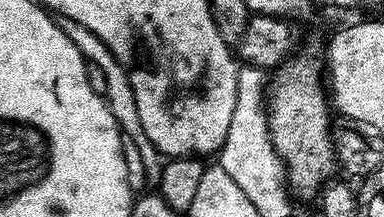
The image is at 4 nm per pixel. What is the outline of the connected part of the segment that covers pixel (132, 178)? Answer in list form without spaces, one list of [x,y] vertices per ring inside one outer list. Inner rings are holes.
[[[65,20],[63,27],[64,34],[71,39],[74,47],[78,47],[78,51],[83,55],[85,62],[97,65],[106,74],[106,91],[103,96],[114,115],[116,124],[120,126],[121,134],[123,134],[123,155],[126,159],[127,183],[130,184],[134,193],[143,192],[147,188],[145,186],[146,172],[152,176],[152,179],[159,178],[161,171],[170,159],[162,151],[158,151],[158,147],[154,147],[154,143],[150,143],[150,138],[146,135],[146,127],[142,123],[142,119],[138,119],[138,103],[134,103],[134,87],[130,87],[127,68],[113,55],[110,47],[106,47],[106,43],[102,43],[102,39],[98,39],[98,35],[94,35],[94,31],[86,31],[86,27],[70,20]]]

